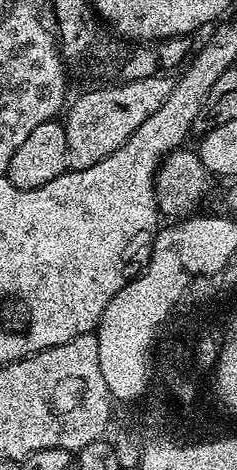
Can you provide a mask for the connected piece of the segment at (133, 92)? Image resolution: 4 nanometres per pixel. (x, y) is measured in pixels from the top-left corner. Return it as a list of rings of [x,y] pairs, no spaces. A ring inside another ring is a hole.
[[[158,73],[142,79],[121,81],[118,84],[118,87],[97,87],[94,91],[85,91],[74,103],[72,100],[68,104],[63,115],[63,122],[67,133],[69,167],[72,170],[91,169],[91,165],[99,165],[99,161],[111,157],[111,153],[115,153],[115,149],[124,145],[133,136],[135,129],[139,129],[139,125],[143,125],[143,121],[147,121],[147,117],[151,117],[151,113],[155,113],[155,109],[159,109],[159,105],[163,105],[163,101],[167,101],[174,80],[168,74]]]

